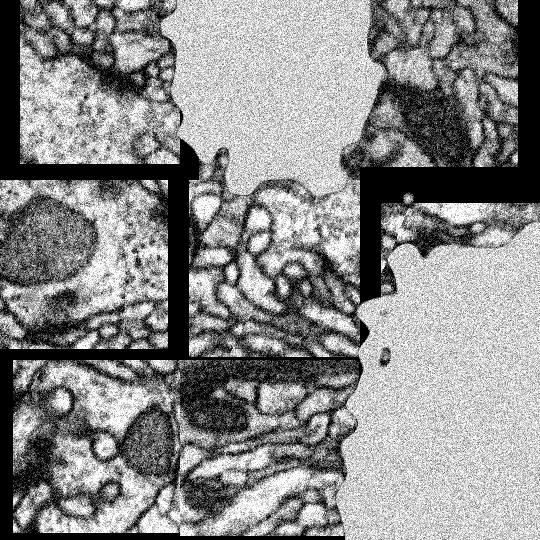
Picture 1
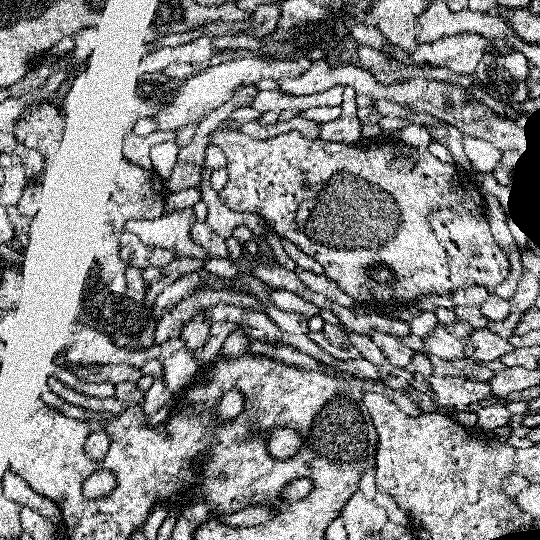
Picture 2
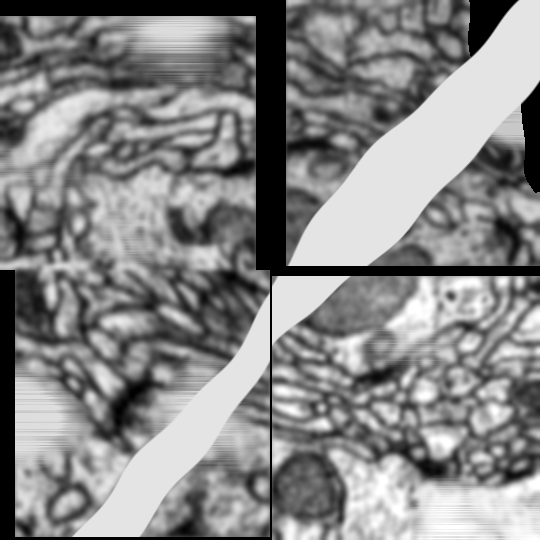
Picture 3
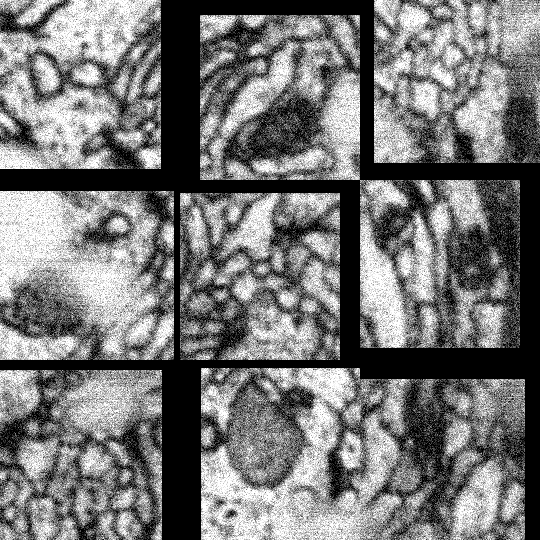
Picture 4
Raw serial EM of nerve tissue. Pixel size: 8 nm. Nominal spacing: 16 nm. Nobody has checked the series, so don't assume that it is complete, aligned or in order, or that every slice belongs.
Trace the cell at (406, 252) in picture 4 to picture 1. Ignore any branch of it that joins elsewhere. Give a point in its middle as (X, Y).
(230, 479)

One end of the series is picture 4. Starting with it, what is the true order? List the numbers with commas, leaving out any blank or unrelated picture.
4, 3, 2, 1

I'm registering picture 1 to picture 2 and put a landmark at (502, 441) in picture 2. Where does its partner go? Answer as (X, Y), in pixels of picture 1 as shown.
(136, 90)

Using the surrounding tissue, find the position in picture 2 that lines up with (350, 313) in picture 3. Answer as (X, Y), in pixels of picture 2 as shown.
(341, 228)

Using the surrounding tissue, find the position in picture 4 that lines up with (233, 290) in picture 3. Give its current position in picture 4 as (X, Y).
(219, 335)

